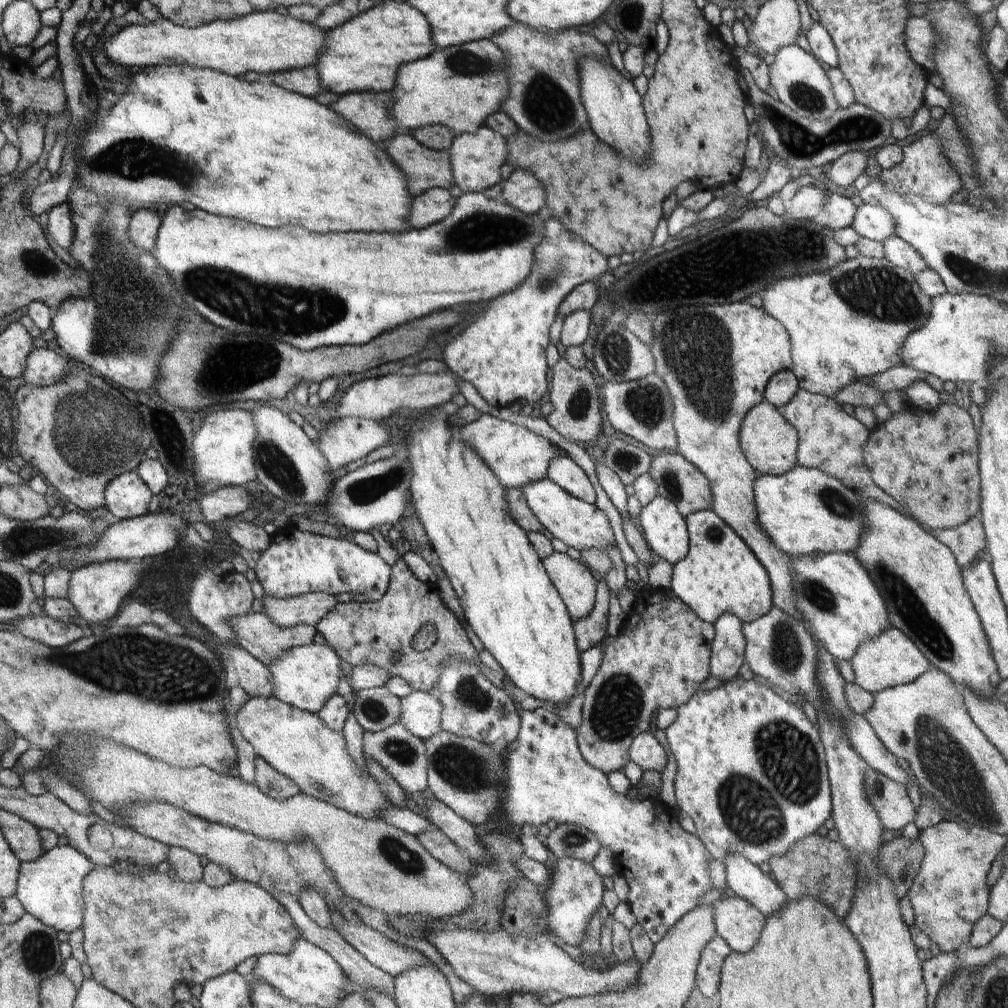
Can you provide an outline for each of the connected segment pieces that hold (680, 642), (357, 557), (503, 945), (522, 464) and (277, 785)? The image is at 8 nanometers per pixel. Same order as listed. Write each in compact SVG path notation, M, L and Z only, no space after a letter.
M650 587L639 590L634 607L620 633L616 636L606 634L600 642L600 646L604 648L602 664L586 688L582 720L575 729L577 746L582 758L606 776L615 771L623 771L626 764L631 762L628 748L632 740L640 732L650 730L650 722L655 717L656 710L676 709L686 704L692 692L696 692L710 677L708 662L714 638L714 625L700 620L682 600L676 597L671 588L653 590Z
M287 524L283 529L272 532L272 542L258 558L254 572L264 593L274 598L348 592L350 595L365 594L369 598L368 602L376 602L387 592L390 568L377 553L357 546L350 537L329 538L302 532L293 524Z
M435 920L428 924L428 942L444 957L460 980L468 983L486 998L499 994L526 993L537 995L547 990L558 991L568 997L596 996L602 992L622 992L634 988L640 980L641 963L635 958L598 971L576 964L546 935L536 938L510 935L504 930L460 930Z
M481 413L478 420L460 426L458 438L470 446L480 456L480 460L484 460L484 464L494 472L498 482L505 488L520 489L524 484L547 478L546 470L550 460L560 457L560 447L552 444L548 438L490 414Z
M260 756L254 759L255 786L269 798L273 800L288 800L296 794L300 794L300 788L286 776L282 776L278 770L274 770L270 764L267 764Z

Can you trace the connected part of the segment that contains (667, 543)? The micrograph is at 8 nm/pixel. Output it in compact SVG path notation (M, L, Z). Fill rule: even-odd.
M657 495L642 508L639 520L648 548L662 560L676 565L688 555L687 524L674 502Z

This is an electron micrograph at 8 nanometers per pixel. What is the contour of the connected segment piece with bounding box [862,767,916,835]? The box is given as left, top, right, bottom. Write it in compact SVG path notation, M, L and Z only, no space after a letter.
M871 767L866 768L862 784L884 830L893 830L899 835L907 824L915 822L915 808L907 790L900 784Z

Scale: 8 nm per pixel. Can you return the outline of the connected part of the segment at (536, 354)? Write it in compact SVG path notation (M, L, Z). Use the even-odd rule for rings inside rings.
M558 218L544 222L544 240L534 250L534 266L530 276L512 292L500 294L488 300L487 306L477 314L475 320L452 342L444 347L443 359L456 375L473 384L478 394L495 408L510 407L515 403L534 404L548 390L548 364L546 347L550 343L550 326L564 298L580 284L600 279L608 271L608 257L594 250L591 244L564 228Z

